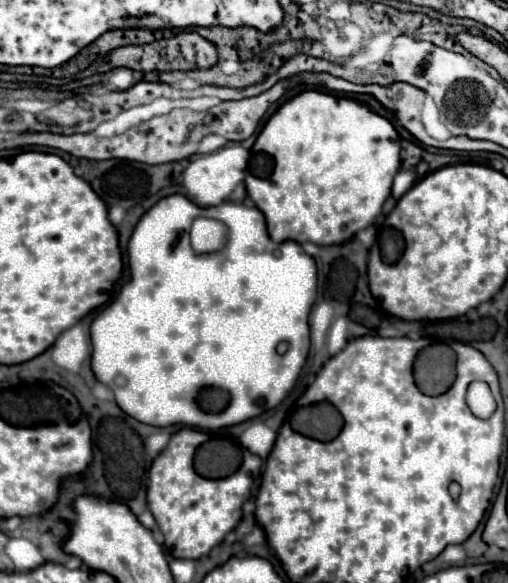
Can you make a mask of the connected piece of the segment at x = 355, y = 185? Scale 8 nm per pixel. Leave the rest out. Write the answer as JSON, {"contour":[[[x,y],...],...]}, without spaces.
{"contour":[[[309,90],[309,92],[303,92],[303,94],[297,94],[295,98],[291,98],[289,102],[285,102],[271,118],[269,122],[265,124],[265,128],[261,130],[261,134],[257,136],[253,148],[251,148],[251,158],[249,158],[249,166],[247,166],[247,176],[245,176],[245,188],[247,188],[247,194],[249,198],[255,202],[255,206],[265,214],[265,220],[267,220],[267,230],[269,230],[269,236],[273,242],[285,242],[285,240],[293,240],[293,242],[313,242],[313,244],[319,244],[319,246],[329,246],[329,244],[343,244],[347,240],[353,238],[355,232],[367,228],[373,224],[373,220],[379,216],[381,208],[383,208],[383,202],[389,198],[391,194],[391,182],[393,182],[393,176],[399,172],[399,164],[401,164],[401,158],[399,158],[399,134],[397,130],[393,128],[393,124],[371,112],[367,106],[355,102],[355,100],[349,100],[349,98],[335,98],[333,94],[325,94],[325,92],[315,92],[315,90]]]}

